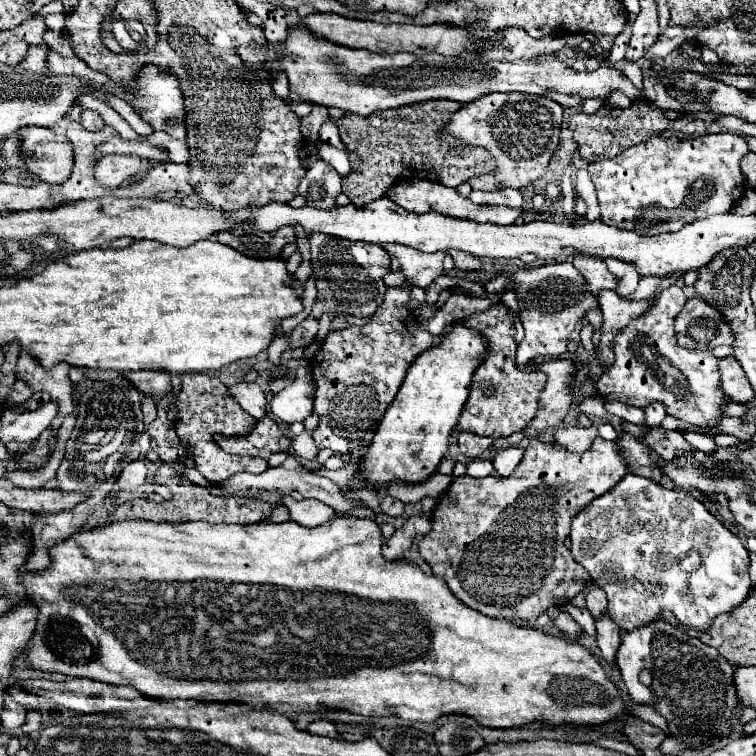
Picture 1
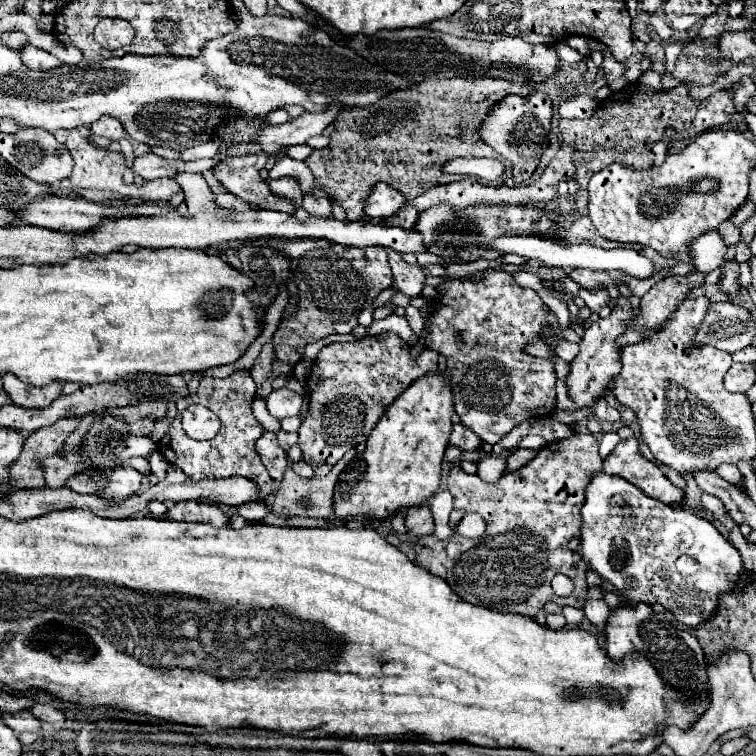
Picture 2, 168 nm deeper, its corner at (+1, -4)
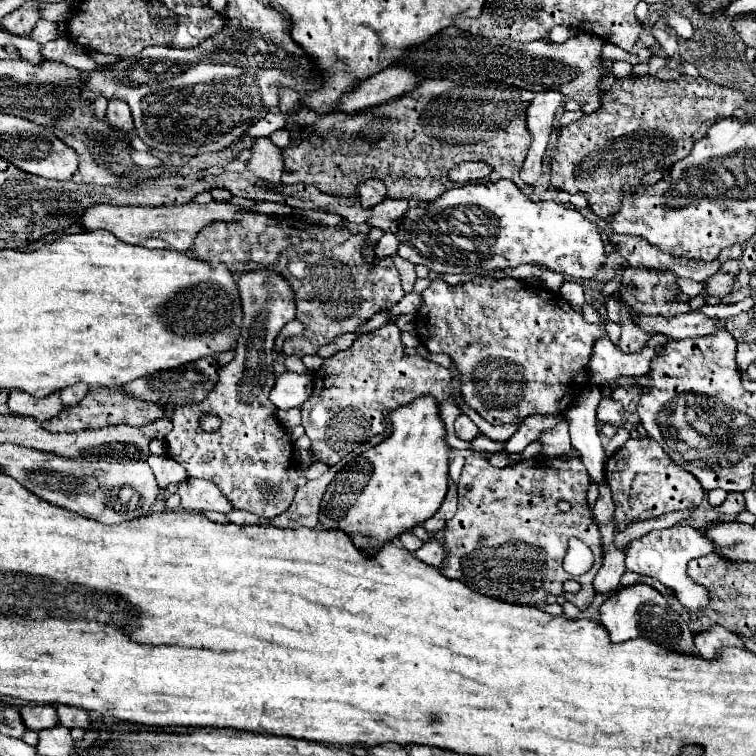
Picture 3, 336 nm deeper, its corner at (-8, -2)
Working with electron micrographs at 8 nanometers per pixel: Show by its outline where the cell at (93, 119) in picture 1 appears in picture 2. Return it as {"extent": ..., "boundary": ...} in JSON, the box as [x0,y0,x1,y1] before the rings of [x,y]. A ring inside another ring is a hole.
{"extent":[90,116,124,140],"boundary":[[[102,116],[100,120],[96,120],[90,126],[90,132],[96,134],[96,136],[104,136],[108,140],[118,140],[118,138],[124,136],[122,124],[116,118],[112,118],[112,116]]]}

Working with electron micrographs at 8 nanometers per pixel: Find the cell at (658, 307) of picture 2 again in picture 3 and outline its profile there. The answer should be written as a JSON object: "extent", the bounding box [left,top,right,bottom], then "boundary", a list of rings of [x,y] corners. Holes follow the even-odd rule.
{"extent":[703,260,741,300],"boundary":[[[737,260],[723,262],[721,270],[717,274],[713,274],[713,278],[709,278],[703,296],[715,296],[715,298],[723,300],[725,296],[729,296],[735,290],[733,284],[735,284],[735,278],[739,272],[741,272],[741,266]]]}

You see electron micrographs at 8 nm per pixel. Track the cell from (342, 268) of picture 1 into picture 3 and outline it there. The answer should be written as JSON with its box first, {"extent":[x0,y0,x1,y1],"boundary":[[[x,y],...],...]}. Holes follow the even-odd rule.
{"extent":[195,212,403,356],"boundary":[[[245,212],[245,218],[237,218],[237,222],[231,224],[219,224],[207,226],[197,234],[195,238],[195,254],[199,260],[209,262],[213,268],[223,262],[229,266],[231,274],[239,276],[243,272],[249,272],[251,262],[257,262],[257,268],[271,268],[279,276],[287,278],[297,304],[297,320],[305,326],[305,332],[301,336],[289,336],[285,338],[283,354],[285,356],[307,356],[317,354],[317,350],[325,344],[331,344],[337,336],[345,332],[355,332],[361,324],[365,324],[373,314],[381,310],[389,310],[389,306],[397,304],[403,298],[401,282],[397,278],[397,268],[393,266],[391,258],[383,258],[375,264],[367,264],[363,260],[363,244],[365,234],[351,234],[345,226],[319,226],[311,222],[303,222],[297,216],[271,216],[257,214],[257,212]]]}

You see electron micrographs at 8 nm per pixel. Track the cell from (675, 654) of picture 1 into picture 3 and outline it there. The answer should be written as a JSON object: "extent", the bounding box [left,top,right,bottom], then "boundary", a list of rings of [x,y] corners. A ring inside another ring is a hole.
{"extent":[599,584,695,654],"boundary":[[[631,584],[631,586],[625,586],[625,588],[613,592],[601,604],[599,618],[601,618],[601,624],[607,628],[607,632],[611,634],[613,642],[625,642],[625,640],[631,640],[631,638],[637,638],[637,636],[645,636],[651,642],[665,646],[667,650],[695,654],[693,632],[683,622],[681,614],[675,612],[667,604],[667,600],[649,584]]]}

